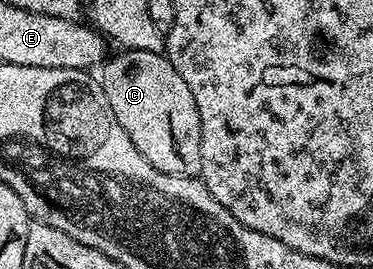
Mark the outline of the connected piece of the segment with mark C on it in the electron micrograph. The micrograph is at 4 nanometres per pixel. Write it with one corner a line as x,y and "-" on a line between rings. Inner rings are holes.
130,48
117,53
103,65
102,83
106,102
110,102
118,126
126,130
138,154
154,170
171,176
199,177
202,170
200,115
190,86
186,86
182,74
174,70
164,52

